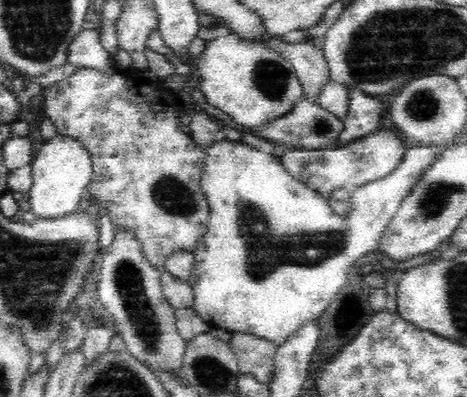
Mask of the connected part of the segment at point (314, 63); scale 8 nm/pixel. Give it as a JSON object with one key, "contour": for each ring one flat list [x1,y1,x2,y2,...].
{"contour":[[313,40,281,46,281,56,288,59,294,66,298,80,304,87,304,95,308,100,316,102,322,87,331,79,330,66,324,56,324,46,317,45]]}

